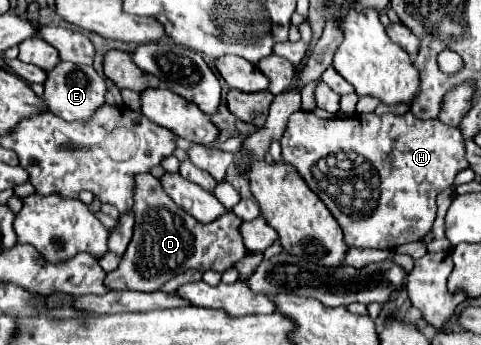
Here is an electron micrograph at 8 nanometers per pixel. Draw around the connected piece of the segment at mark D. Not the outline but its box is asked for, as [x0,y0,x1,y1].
[106,175,248,291]

